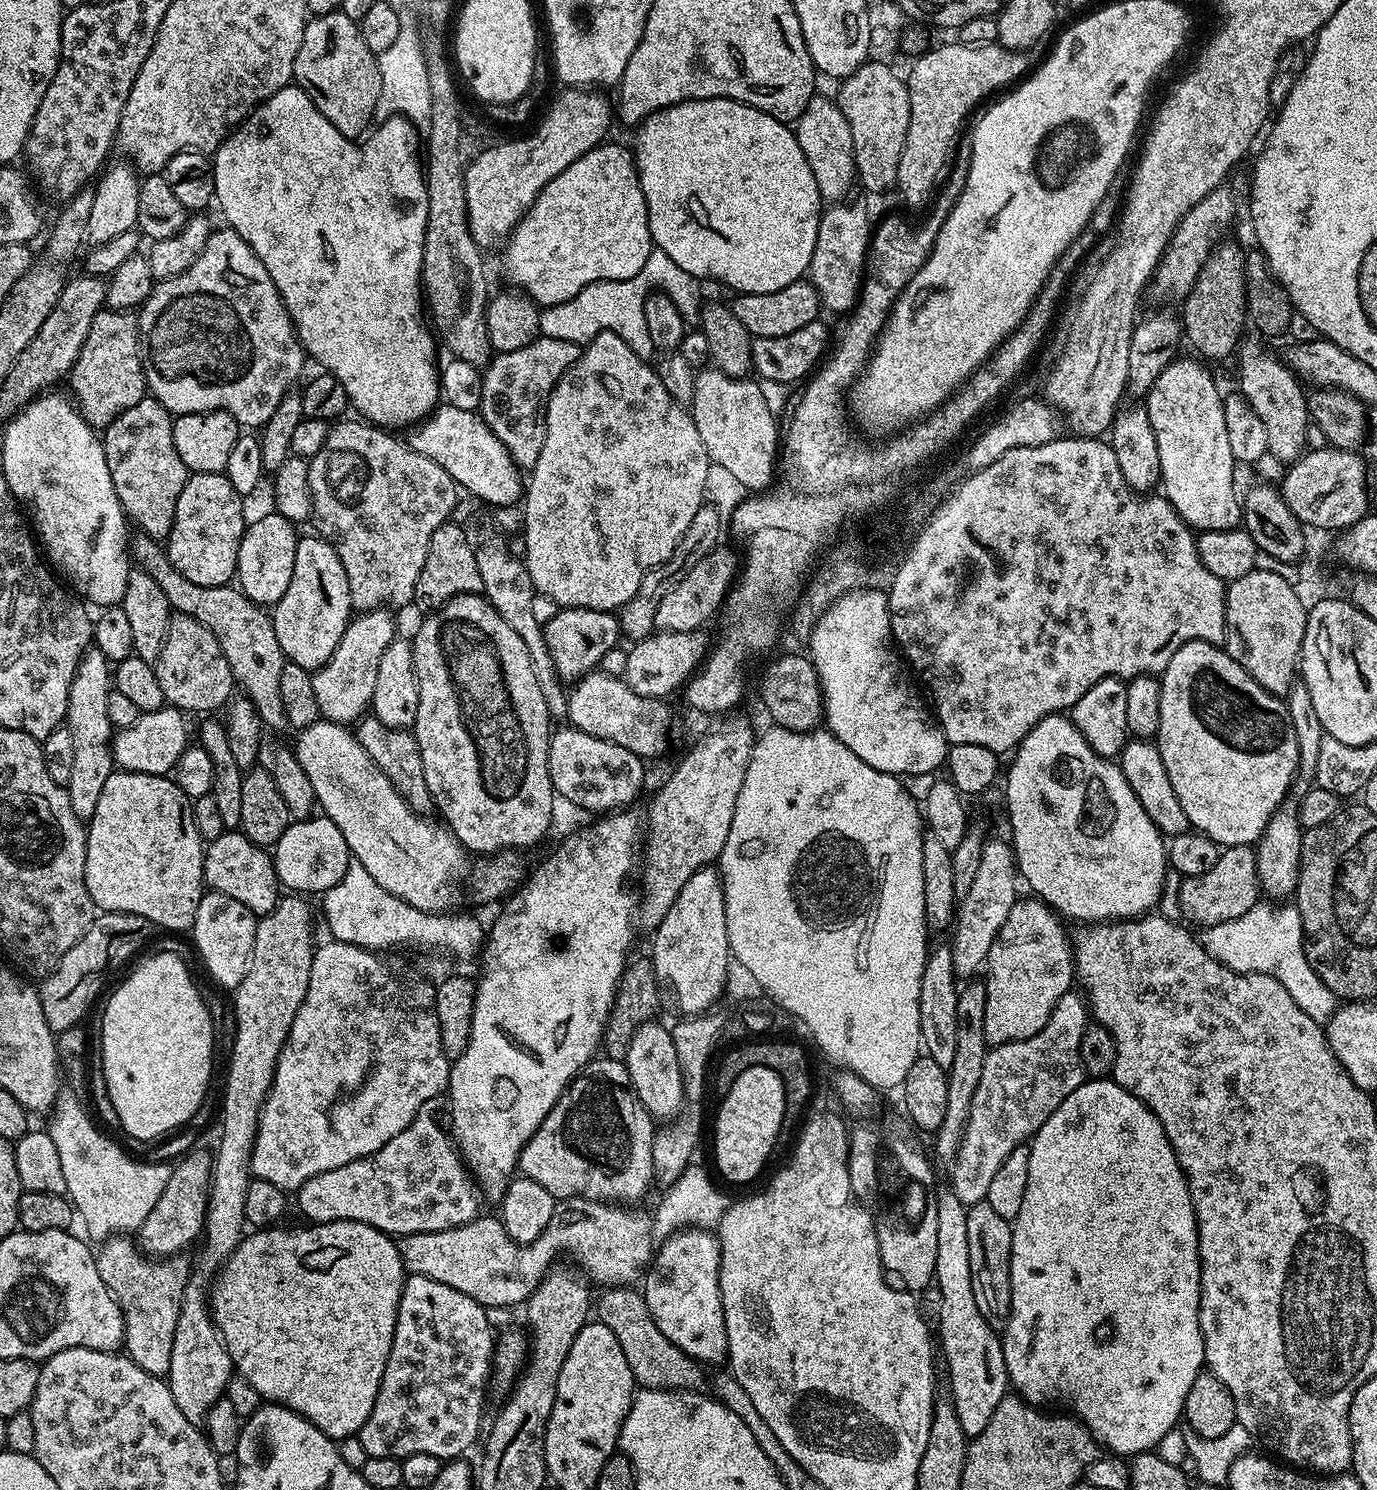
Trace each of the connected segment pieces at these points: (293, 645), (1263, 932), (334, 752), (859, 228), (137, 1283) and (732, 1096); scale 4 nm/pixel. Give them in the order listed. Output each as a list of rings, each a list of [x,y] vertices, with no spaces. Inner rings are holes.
[[[311,535],[297,539],[290,586],[286,586],[286,594],[282,594],[270,615],[274,634],[278,634],[278,646],[282,646],[285,657],[293,664],[315,670],[334,654],[354,609],[342,558],[338,558],[332,543],[323,536]]]
[[[1292,902],[1281,903],[1284,904],[1281,908],[1275,908],[1272,904],[1275,903],[1258,903],[1246,910],[1242,918],[1207,929],[1202,936],[1204,948],[1218,962],[1235,972],[1270,974],[1286,986],[1290,998],[1294,998],[1294,1002],[1298,1002],[1310,1018],[1327,1022],[1338,1007],[1338,997],[1328,989],[1326,982],[1322,982],[1322,978],[1318,978],[1318,974],[1314,974],[1306,958],[1300,911]]]
[[[321,718],[310,726],[299,729],[295,736],[294,751],[302,770],[306,770],[306,778],[310,778],[310,786],[314,786],[319,811],[332,819],[334,825],[342,830],[351,859],[366,866],[370,878],[374,878],[374,882],[378,882],[378,886],[382,886],[390,894],[402,898],[402,902],[423,912],[447,913],[451,909],[448,907],[456,900],[452,884],[458,883],[465,875],[466,849],[461,846],[459,840],[443,823],[435,819],[428,820],[432,818],[413,812],[412,807],[400,797],[398,790],[394,790],[390,778],[386,778],[384,771],[356,741],[355,731],[349,730],[343,724],[335,724]]]
[[[836,202],[825,207],[818,222],[818,242],[814,246],[812,261],[807,275],[818,290],[820,303],[832,312],[851,313],[860,296],[860,286],[864,279],[864,262],[868,255],[870,224],[868,212],[860,204]]]
[[[128,1234],[110,1236],[99,1248],[95,1253],[96,1269],[124,1315],[123,1351],[151,1376],[167,1377],[170,1354],[174,1351],[174,1326],[178,1326],[178,1314],[182,1310],[190,1260],[184,1254],[149,1258]]]
[[[750,1066],[734,1078],[734,1082],[723,1093],[724,1101],[716,1112],[716,1133],[712,1136],[712,1152],[716,1155],[716,1168],[732,1184],[748,1184],[768,1164],[772,1151],[776,1148],[776,1139],[780,1136],[780,1127],[786,1124],[786,1094],[782,1078],[766,1066]]]

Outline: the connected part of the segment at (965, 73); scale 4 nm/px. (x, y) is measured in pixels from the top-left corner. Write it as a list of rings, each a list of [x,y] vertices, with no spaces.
[[[953,42],[930,49],[913,62],[912,69],[906,72],[910,130],[906,130],[906,146],[902,146],[902,162],[898,162],[896,179],[898,192],[910,207],[923,209],[933,199],[956,156],[964,119],[979,100],[987,101],[991,92],[999,93],[1015,85],[1029,71],[1026,57],[1024,52],[1004,48],[998,42],[981,48]]]

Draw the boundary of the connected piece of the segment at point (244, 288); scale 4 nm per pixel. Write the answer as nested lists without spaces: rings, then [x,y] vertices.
[[[224,226],[221,229],[221,232],[220,229],[213,231],[202,254],[198,254],[198,258],[185,272],[169,280],[159,281],[153,287],[147,302],[139,309],[138,323],[140,325],[140,351],[144,358],[144,381],[148,384],[148,392],[173,414],[185,416],[191,412],[228,412],[245,429],[259,430],[270,418],[270,414],[278,410],[278,402],[282,402],[285,394],[295,385],[292,383],[299,378],[300,371],[304,368],[306,353],[300,344],[300,339],[296,336],[296,328],[292,325],[292,319],[282,302],[280,292],[274,286],[270,274],[266,274],[266,266],[262,266],[258,254],[250,250],[248,243],[233,228]]]

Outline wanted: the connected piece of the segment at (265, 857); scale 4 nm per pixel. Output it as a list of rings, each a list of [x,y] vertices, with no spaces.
[[[225,830],[204,849],[204,882],[213,892],[221,892],[246,906],[257,918],[270,914],[282,899],[282,887],[267,847],[250,842],[239,830]]]

